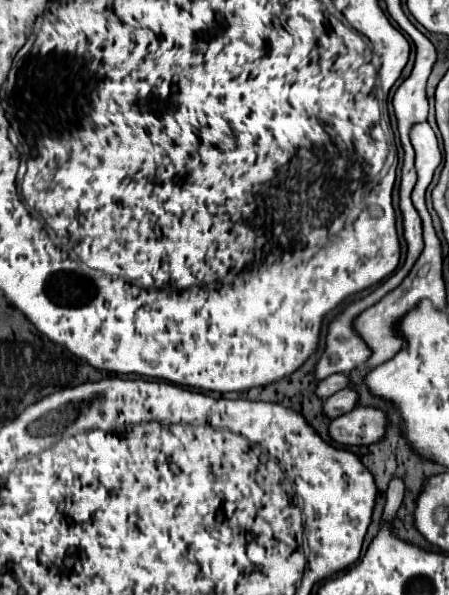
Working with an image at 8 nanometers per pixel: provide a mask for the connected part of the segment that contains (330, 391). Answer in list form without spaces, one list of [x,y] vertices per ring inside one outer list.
[[[342,373],[330,375],[330,377],[322,379],[322,381],[316,385],[316,395],[318,395],[320,399],[328,399],[330,395],[334,395],[334,393],[340,391],[340,389],[344,389],[346,385],[348,385],[348,375],[342,375]]]

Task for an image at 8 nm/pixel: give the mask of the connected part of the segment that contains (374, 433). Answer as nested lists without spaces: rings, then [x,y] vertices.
[[[356,407],[328,425],[328,435],[340,445],[376,443],[386,433],[386,413],[374,407]]]

